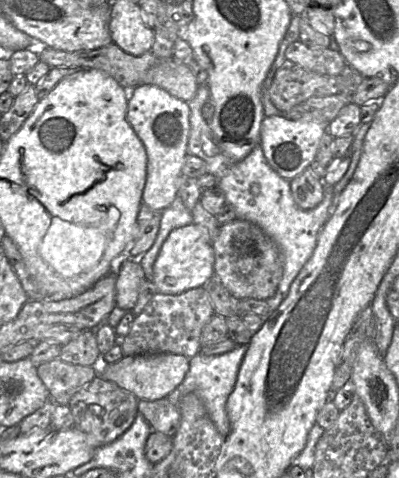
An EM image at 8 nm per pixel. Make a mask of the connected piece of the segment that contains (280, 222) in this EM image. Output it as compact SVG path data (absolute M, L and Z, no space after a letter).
M204 83L198 86L194 98L187 102L190 107L188 154L200 157L206 162L207 173L216 177L216 186L223 190L226 203L234 207L236 217L259 226L277 244L283 257L283 276L278 291L287 296L292 282L313 255L318 235L329 218L329 209L334 206L332 188L325 188L325 196L317 207L303 210L294 201L291 180L281 177L269 165L260 143L240 161L225 155L215 141L209 122L202 115L202 107L209 98L210 88L208 83Z

